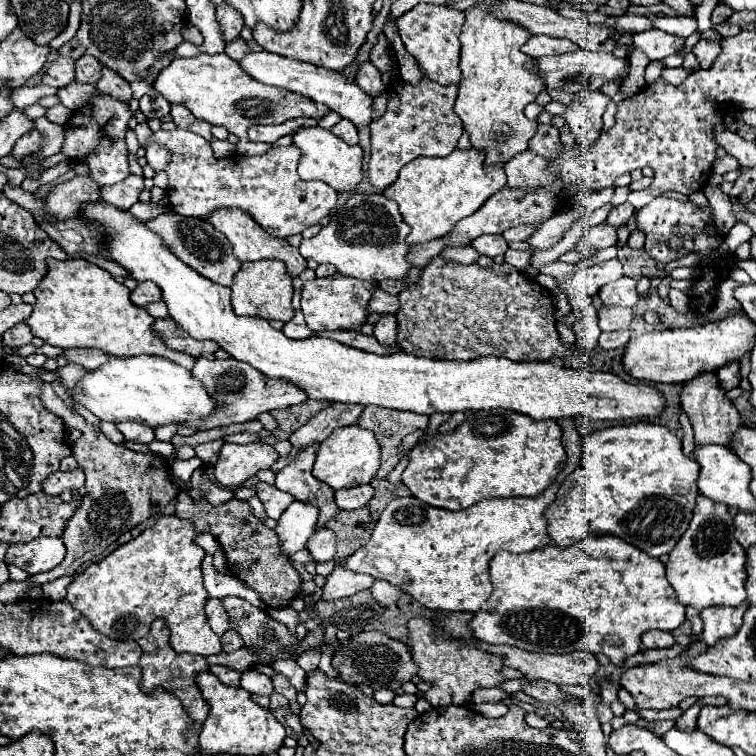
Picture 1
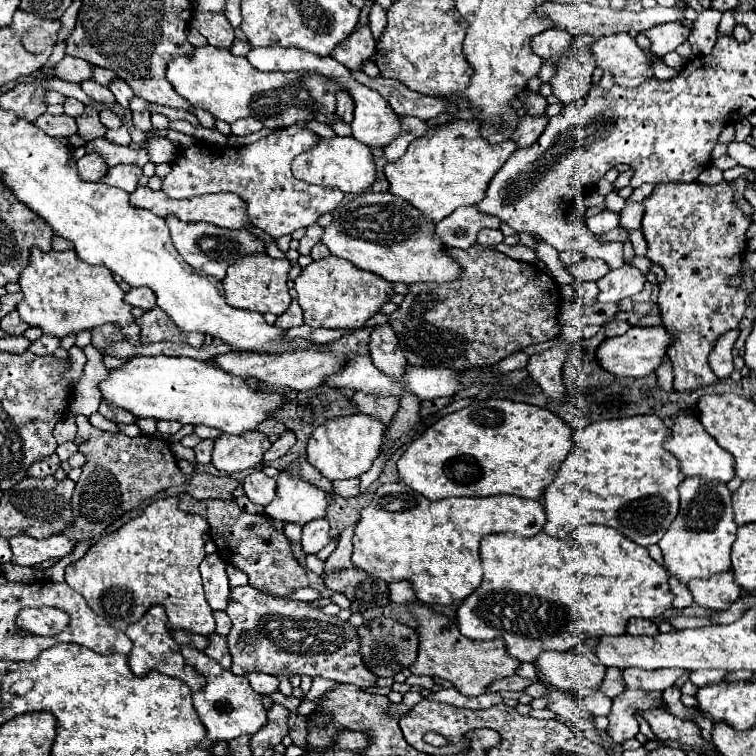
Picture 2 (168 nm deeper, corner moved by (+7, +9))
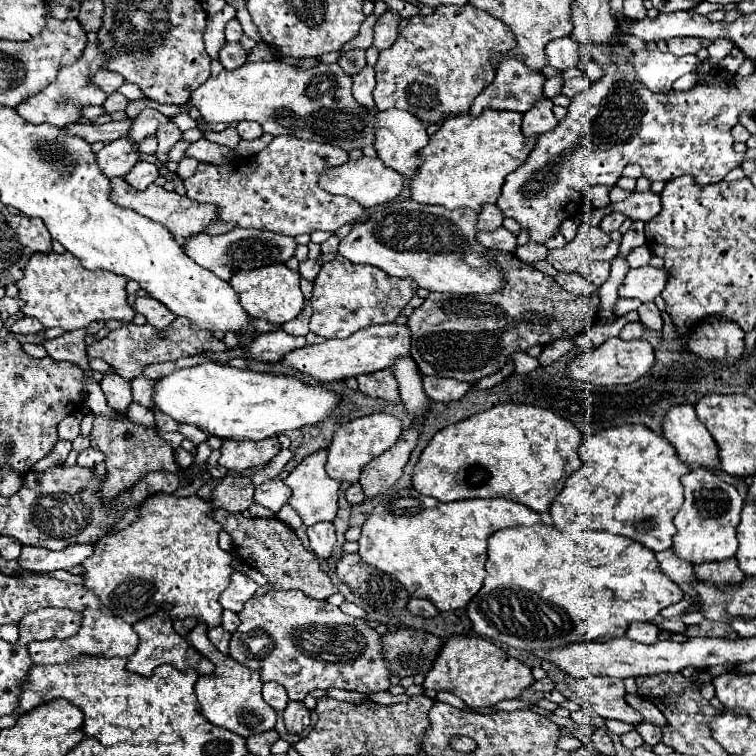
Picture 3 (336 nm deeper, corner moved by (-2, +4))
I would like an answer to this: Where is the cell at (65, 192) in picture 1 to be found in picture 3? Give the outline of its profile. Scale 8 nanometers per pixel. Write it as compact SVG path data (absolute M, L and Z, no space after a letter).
M129 137L115 139L97 153L97 163L107 177L125 177L139 161L139 153L135 151Z

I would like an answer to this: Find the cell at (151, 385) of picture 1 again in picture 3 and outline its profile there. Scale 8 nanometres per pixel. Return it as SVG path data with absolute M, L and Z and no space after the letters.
M203 363L179 369L155 381L153 403L177 423L195 425L207 435L235 441L261 441L283 431L317 425L329 419L339 407L339 395L323 385L309 385L293 375L259 373L221 363Z

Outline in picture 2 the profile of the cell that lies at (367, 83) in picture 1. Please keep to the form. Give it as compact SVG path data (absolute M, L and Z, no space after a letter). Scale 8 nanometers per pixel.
M366 24L358 32L350 34L350 38L346 38L346 42L340 42L334 48L332 58L342 62L350 70L360 70L362 64L372 58L374 50L376 50L376 44L374 44L374 38Z

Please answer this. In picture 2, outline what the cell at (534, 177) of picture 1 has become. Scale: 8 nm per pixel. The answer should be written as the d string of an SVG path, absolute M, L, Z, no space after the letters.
M524 116L520 120L520 126L514 132L514 138L512 140L518 144L518 148L528 148L528 146L532 146L538 140L538 136L544 132L546 124L548 124L548 118L546 116L542 116L542 118Z

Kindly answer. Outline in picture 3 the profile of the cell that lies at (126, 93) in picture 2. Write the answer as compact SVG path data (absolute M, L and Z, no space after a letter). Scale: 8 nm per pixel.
M145 109L143 115L139 115L139 117L135 119L133 131L129 133L129 137L131 137L133 141L137 141L137 143L143 141L145 137L155 137L159 125L163 125L163 123L167 123L167 121L169 121L169 119L167 119L165 115L161 115L159 111Z

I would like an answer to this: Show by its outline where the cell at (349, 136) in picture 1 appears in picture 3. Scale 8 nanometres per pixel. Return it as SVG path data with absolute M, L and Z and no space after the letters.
M365 65L357 75L353 75L353 95L367 109L375 107L371 99L373 89L375 89L375 69L371 65Z

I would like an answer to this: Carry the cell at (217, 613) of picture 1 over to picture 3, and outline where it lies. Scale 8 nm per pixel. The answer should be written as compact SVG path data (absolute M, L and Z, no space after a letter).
M233 571L231 583L229 583L229 587L223 591L219 603L223 605L223 609L229 609L229 611L239 613L239 611L243 609L243 605L255 595L257 587L259 587L259 585L257 585L251 577L247 577L245 573Z

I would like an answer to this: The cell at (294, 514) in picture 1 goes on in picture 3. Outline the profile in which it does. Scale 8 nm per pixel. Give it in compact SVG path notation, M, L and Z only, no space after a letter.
M319 449L313 455L305 457L285 479L285 485L291 487L291 497L287 503L299 513L305 525L315 525L319 521L333 521L337 515L337 493L339 493L341 481L331 479L327 475L325 463L327 463L327 451Z

